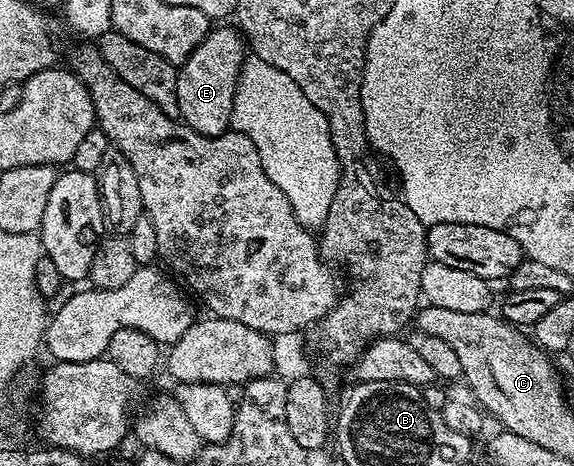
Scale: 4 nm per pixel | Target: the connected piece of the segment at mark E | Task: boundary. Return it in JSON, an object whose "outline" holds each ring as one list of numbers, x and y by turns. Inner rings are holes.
{"outline":[[218,25,196,45,196,49,178,67,176,101,181,122,196,133,217,137,231,130,232,109,242,64,248,55,244,36,237,26]]}

